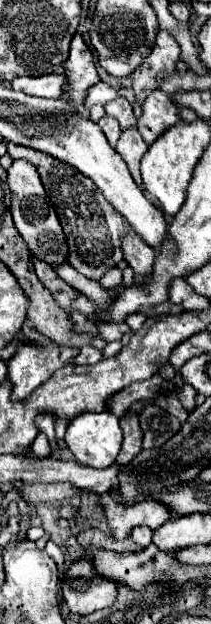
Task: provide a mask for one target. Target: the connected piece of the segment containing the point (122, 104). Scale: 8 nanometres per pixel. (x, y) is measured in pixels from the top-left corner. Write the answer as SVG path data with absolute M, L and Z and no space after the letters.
M123 97L105 103L105 111L107 111L107 115L111 115L111 117L115 117L119 121L121 129L129 129L129 127L133 127L137 123L137 119L133 115L133 109L131 109L131 103L127 99L123 99Z

